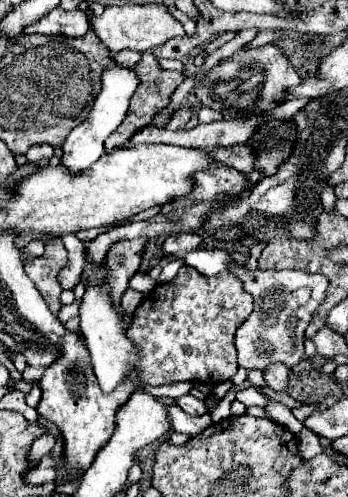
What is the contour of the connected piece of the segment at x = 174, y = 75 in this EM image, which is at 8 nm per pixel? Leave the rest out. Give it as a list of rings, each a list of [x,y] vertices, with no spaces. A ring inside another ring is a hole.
[[[145,55],[137,65],[135,65],[135,73],[139,77],[139,87],[137,87],[133,97],[131,97],[129,109],[127,111],[127,117],[123,119],[123,122],[109,137],[105,140],[104,147],[105,152],[109,153],[117,147],[123,147],[123,143],[126,143],[131,139],[131,135],[135,135],[139,129],[147,127],[151,123],[151,119],[169,105],[169,99],[173,95],[173,91],[183,83],[183,73],[179,71],[165,71],[157,65],[155,57],[153,55]]]

